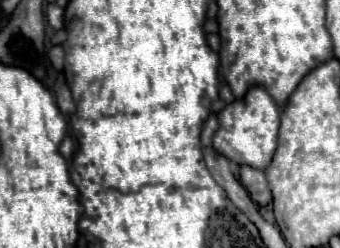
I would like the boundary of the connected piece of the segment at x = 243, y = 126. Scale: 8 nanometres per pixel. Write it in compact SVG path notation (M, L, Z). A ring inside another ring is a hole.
M252 87L244 99L238 99L226 105L218 113L218 131L214 135L216 151L226 159L234 161L236 165L248 165L254 169L266 169L276 151L276 135L280 127L280 109L270 99L264 87Z

